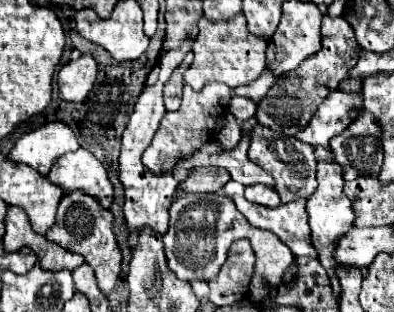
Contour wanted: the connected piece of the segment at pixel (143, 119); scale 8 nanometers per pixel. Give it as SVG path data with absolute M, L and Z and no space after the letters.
M193 36L185 38L185 42L181 42L179 48L173 48L173 50L167 50L161 60L159 60L159 76L157 76L157 82L155 84L149 84L143 88L137 104L135 104L135 112L131 114L129 118L129 124L123 132L123 140L121 140L121 156L119 156L119 180L125 188L125 206L123 206L123 212L125 212L125 222L127 222L127 228L129 232L133 230L141 230L143 226L149 226L153 228L155 232L159 234L165 234L167 230L167 224L169 224L169 204L173 200L173 194L177 190L177 184L179 180L171 174L165 174L165 176L155 176L151 174L143 164L141 164L141 156L145 152L145 148L151 144L157 128L159 128L159 122L161 118L165 116L165 106L163 106L163 86L165 82L169 80L171 72L177 68L177 64L181 64L181 60L185 58L185 54L193 48Z

